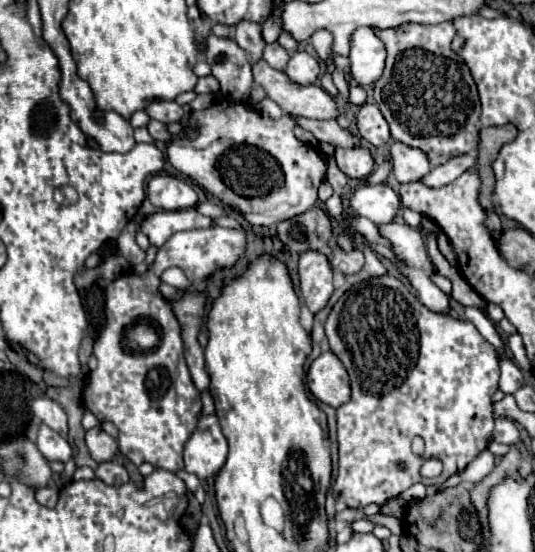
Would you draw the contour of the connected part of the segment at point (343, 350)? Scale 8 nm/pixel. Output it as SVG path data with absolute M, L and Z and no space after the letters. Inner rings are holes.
M384 274L384 276L376 276L370 280L364 280L360 284L354 284L348 292L344 292L344 296L334 304L332 312L328 314L326 320L326 336L330 340L330 350L338 356L338 360L344 364L344 368L350 374L350 384L352 384L352 398L348 404L340 406L336 410L338 414L338 450L340 450L340 470L338 470L338 478L334 480L332 486L332 494L338 502L344 502L350 508L364 508L372 502L376 504L384 504L390 498L400 496L400 492L408 490L412 484L442 484L446 478L450 478L456 470L466 468L482 450L488 448L490 440L492 440L492 430L494 430L494 416L492 416L492 394L498 390L498 378L500 378L500 366L498 366L498 352L494 350L494 346L490 342L486 342L482 338L482 334L476 330L476 326L472 322L460 320L460 318L452 318L446 314L436 314L432 310L428 310L424 304L418 302L418 298L414 296L414 292L404 286L398 278ZM424 434L424 442L426 442L426 460L428 458L438 458L442 460L442 474L438 478L422 478L420 476L420 466L424 462L424 458L418 458L412 454L410 444L412 438Z

